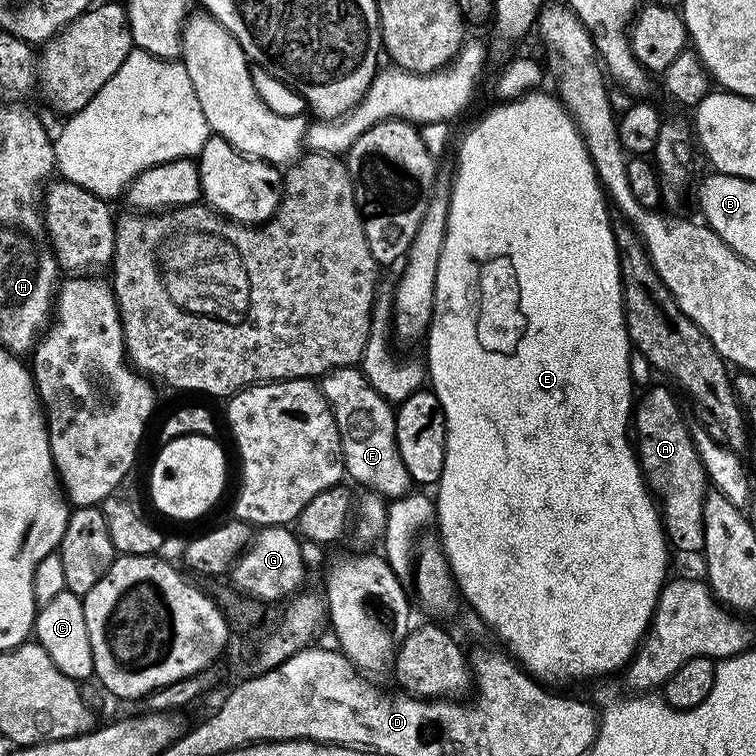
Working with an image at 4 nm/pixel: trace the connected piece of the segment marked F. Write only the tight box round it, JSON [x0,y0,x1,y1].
[319,366,414,501]

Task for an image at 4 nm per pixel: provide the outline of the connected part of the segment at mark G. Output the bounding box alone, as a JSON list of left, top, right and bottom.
[230,527,304,602]

